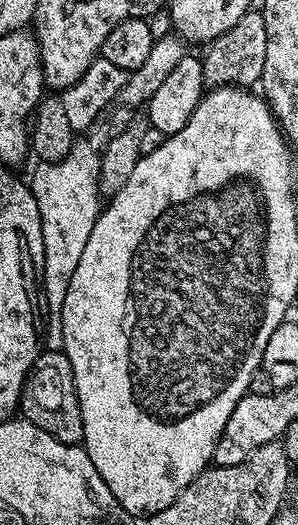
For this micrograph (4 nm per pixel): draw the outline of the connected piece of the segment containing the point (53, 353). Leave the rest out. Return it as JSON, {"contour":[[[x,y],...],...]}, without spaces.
{"contour":[[[44,350],[38,354],[21,389],[19,411],[24,420],[54,435],[60,442],[76,445],[84,440],[82,411],[74,387],[74,372],[62,350]]]}

